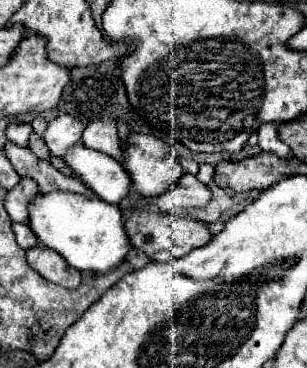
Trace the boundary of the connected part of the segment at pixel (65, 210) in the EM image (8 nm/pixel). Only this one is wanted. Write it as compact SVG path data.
M37 193L29 201L29 223L31 231L37 235L39 243L57 251L71 267L79 271L93 271L93 273L107 273L117 267L129 253L129 237L121 223L121 211L117 205L107 205L101 199L89 199L85 195L75 193Z

